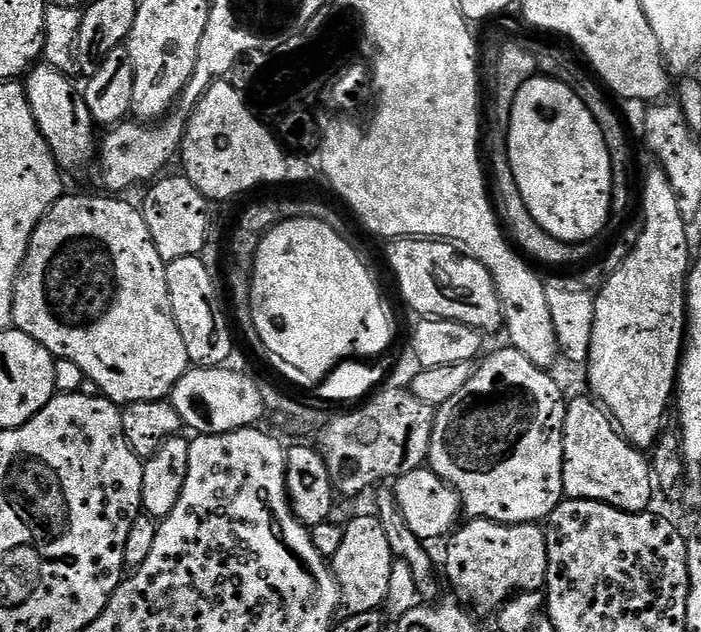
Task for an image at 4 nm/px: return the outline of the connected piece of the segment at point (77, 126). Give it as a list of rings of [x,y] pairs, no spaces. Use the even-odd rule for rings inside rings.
[[[40,62],[27,73],[23,81],[28,105],[34,114],[34,122],[42,138],[46,138],[52,156],[64,170],[84,168],[91,160],[93,163],[98,156],[98,125],[92,121],[83,95],[68,81],[68,75],[67,71]]]

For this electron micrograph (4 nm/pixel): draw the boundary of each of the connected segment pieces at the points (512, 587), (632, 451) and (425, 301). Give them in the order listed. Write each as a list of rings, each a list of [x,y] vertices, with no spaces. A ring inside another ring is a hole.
[[[473,519],[464,523],[461,523],[447,537],[446,545],[448,544],[448,549],[444,552],[444,570],[442,566],[442,572],[443,575],[444,572],[448,575],[449,586],[461,596],[457,597],[465,605],[471,606],[477,613],[491,612],[492,614],[501,606],[507,604],[517,593],[541,591],[547,585],[546,534],[540,524],[499,524],[493,520]]]
[[[585,394],[585,396],[576,396],[574,398],[571,397],[571,399],[568,400],[566,422],[564,423],[564,465],[562,466],[562,482],[564,483],[564,495],[570,500],[597,500],[603,504],[609,504],[615,508],[620,508],[624,512],[646,512],[653,507],[652,484],[654,488],[654,469],[650,463],[649,457],[645,455],[641,449],[634,447],[634,445],[620,433],[619,428],[612,423],[612,418],[608,414],[608,409],[588,394]]]
[[[401,238],[387,245],[388,260],[400,287],[400,296],[421,317],[462,322],[482,334],[499,329],[504,322],[502,306],[492,276],[482,262],[466,258],[457,245],[431,238]]]

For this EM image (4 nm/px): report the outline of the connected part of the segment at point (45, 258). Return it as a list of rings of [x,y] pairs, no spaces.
[[[69,194],[61,195],[57,200],[56,205],[46,213],[41,220],[36,223],[36,229],[34,234],[30,238],[28,243],[28,249],[26,250],[26,258],[22,262],[22,266],[18,270],[16,275],[16,285],[14,286],[14,302],[12,303],[12,322],[15,327],[24,332],[30,338],[34,338],[34,342],[38,342],[42,346],[46,346],[46,350],[56,360],[69,360],[75,362],[77,366],[82,369],[82,374],[86,379],[93,379],[98,382],[98,386],[101,387],[100,395],[105,396],[107,400],[111,400],[113,404],[117,406],[127,406],[134,402],[150,402],[151,400],[162,400],[171,397],[174,386],[181,378],[188,373],[189,362],[188,355],[186,354],[186,342],[182,342],[182,334],[178,330],[178,326],[174,322],[174,314],[172,313],[172,307],[170,306],[170,294],[168,293],[168,287],[166,286],[166,270],[168,265],[165,260],[158,254],[158,249],[155,248],[154,242],[150,238],[150,230],[146,230],[146,222],[144,221],[143,211],[139,207],[136,208],[132,204],[127,204],[124,198],[117,198],[112,194],[103,194],[104,196],[68,196]]]

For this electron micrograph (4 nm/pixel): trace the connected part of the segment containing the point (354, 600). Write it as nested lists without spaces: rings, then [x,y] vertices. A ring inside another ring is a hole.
[[[357,514],[352,517],[352,521],[343,525],[344,537],[342,546],[338,549],[338,554],[330,557],[330,567],[336,576],[336,581],[340,587],[341,605],[351,614],[366,614],[367,612],[377,611],[387,601],[388,591],[390,590],[390,566],[394,559],[390,550],[389,539],[382,530],[382,522],[376,514],[363,516]]]

